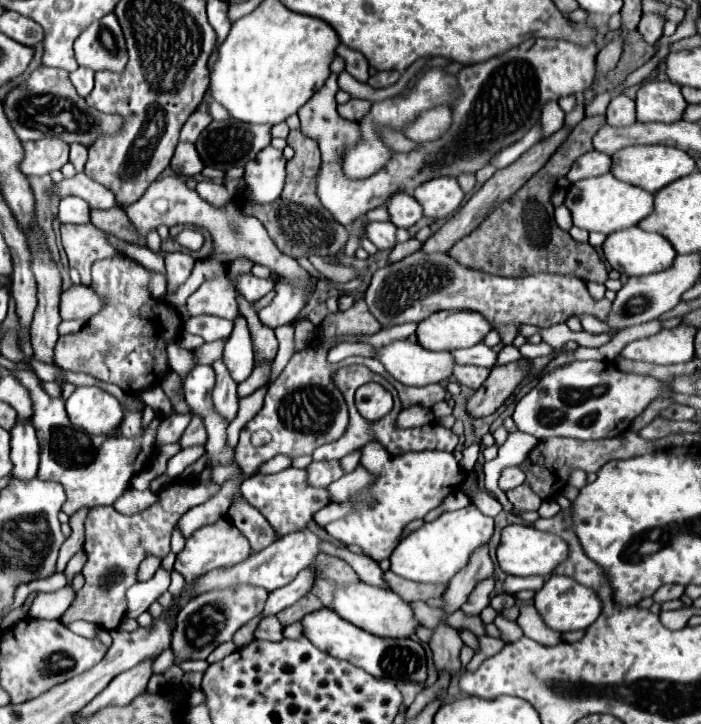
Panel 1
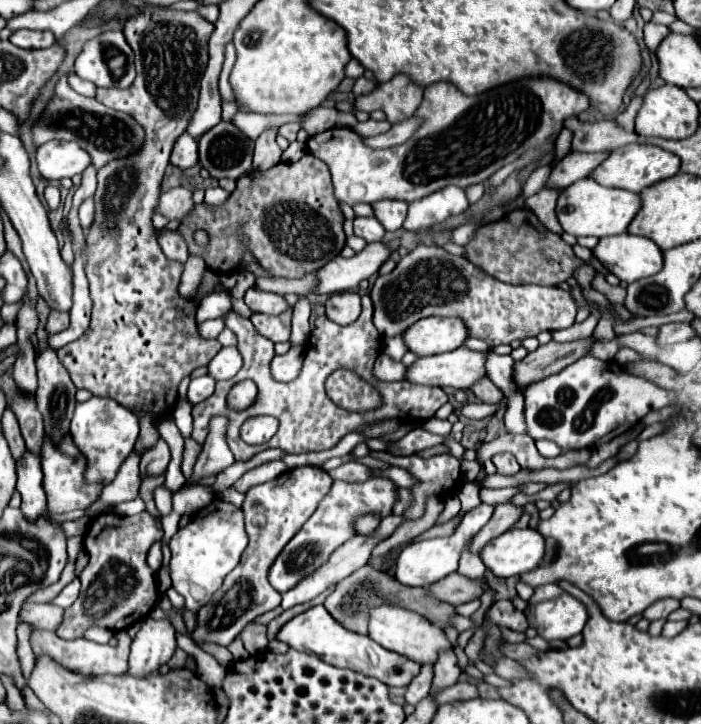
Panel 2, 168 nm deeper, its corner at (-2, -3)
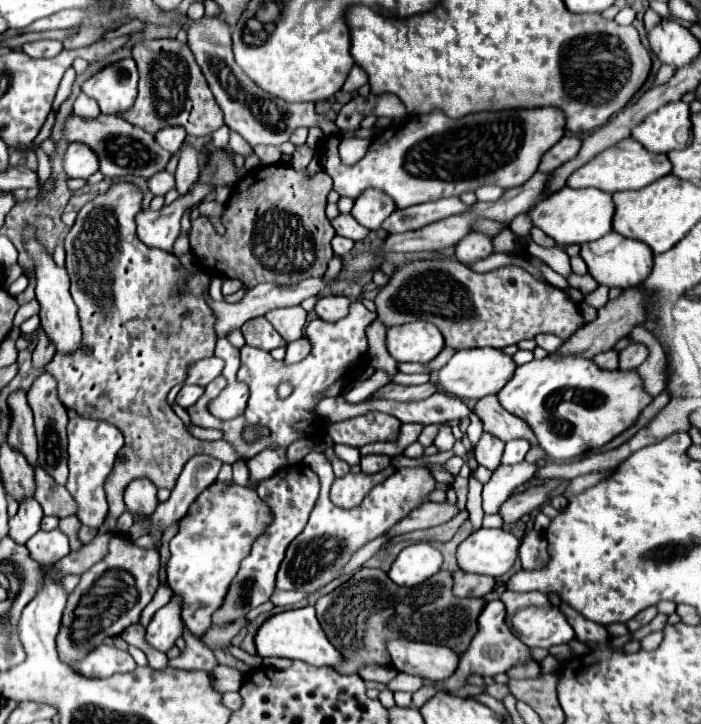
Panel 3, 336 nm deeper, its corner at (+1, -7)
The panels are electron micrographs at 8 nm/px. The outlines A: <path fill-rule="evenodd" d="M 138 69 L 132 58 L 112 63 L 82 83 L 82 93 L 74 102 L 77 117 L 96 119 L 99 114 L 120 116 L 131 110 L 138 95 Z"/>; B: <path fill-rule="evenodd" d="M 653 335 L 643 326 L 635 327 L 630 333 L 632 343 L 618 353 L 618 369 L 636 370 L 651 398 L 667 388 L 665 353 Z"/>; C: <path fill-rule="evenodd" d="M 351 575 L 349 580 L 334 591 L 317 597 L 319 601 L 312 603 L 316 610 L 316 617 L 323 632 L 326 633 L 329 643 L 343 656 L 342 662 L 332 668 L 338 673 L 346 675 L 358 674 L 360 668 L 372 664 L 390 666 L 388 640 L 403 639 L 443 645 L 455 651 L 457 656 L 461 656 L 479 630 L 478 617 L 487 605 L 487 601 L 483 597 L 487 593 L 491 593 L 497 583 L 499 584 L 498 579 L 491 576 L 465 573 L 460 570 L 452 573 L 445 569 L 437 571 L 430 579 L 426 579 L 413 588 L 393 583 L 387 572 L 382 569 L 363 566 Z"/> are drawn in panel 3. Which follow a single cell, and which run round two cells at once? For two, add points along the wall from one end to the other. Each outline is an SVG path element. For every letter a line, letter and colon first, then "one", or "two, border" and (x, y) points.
A: two, border (82, 92), (96, 103), (101, 113)
B: two, border (632, 341), (639, 341), (647, 350), (646, 357), (636, 367), (636, 370)
C: two, border (452, 573), (453, 585), (451, 590), (458, 597), (482, 597)

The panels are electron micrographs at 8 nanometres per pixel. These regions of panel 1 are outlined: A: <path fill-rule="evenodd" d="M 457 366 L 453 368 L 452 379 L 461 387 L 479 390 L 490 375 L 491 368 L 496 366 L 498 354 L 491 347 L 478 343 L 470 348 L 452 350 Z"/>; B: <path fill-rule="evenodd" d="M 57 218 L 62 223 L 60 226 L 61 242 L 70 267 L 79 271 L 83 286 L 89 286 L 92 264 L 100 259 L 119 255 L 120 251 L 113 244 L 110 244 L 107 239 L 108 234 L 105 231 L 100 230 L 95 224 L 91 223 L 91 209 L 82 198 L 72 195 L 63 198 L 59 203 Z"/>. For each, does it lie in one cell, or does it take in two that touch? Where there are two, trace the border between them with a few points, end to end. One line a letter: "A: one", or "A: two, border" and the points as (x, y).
A: two, border (457, 365), (472, 364), (490, 369)
B: two, border (62, 223), (76, 223), (90, 223)

